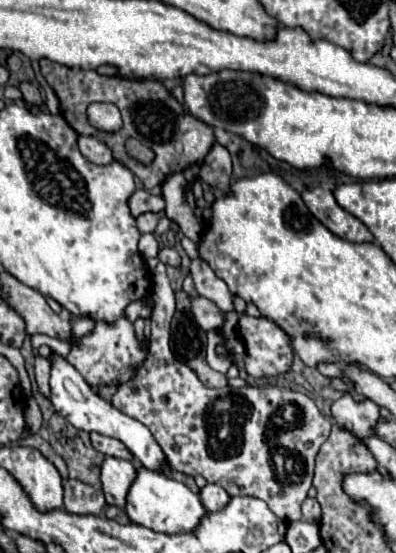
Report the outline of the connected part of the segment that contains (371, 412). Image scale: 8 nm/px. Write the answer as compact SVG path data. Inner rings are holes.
M344 393L334 401L332 417L340 427L352 431L360 439L366 439L376 435L374 429L376 421L380 421L380 407L370 399L356 401L350 393Z

